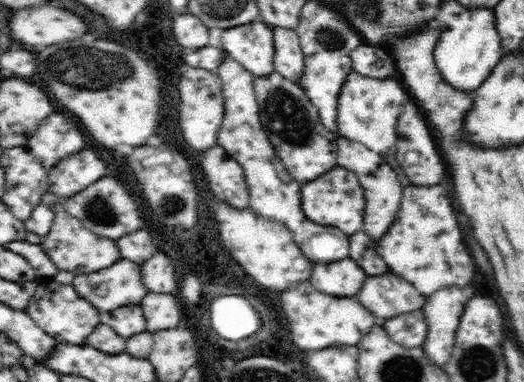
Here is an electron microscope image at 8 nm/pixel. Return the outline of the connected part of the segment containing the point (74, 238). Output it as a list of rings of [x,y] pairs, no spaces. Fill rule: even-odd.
[[[60,202],[52,203],[50,207],[54,211],[55,217],[48,234],[40,242],[40,246],[52,263],[56,265],[58,271],[85,276],[103,271],[104,268],[110,268],[109,266],[121,259],[115,240],[98,236],[84,228],[82,222],[69,215]]]

